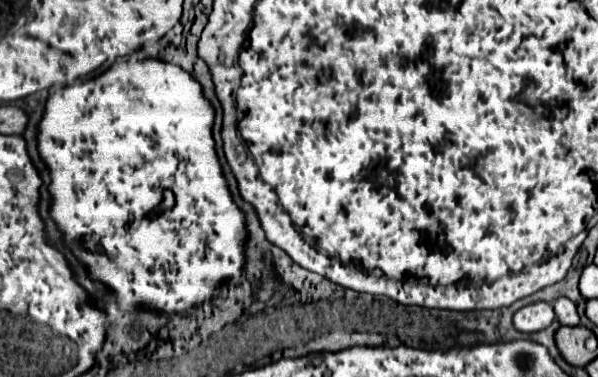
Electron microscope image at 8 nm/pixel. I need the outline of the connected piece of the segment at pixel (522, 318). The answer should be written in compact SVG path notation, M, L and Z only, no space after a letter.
M534 302L514 314L514 326L520 332L538 332L542 328L548 328L554 318L554 308L548 302Z

